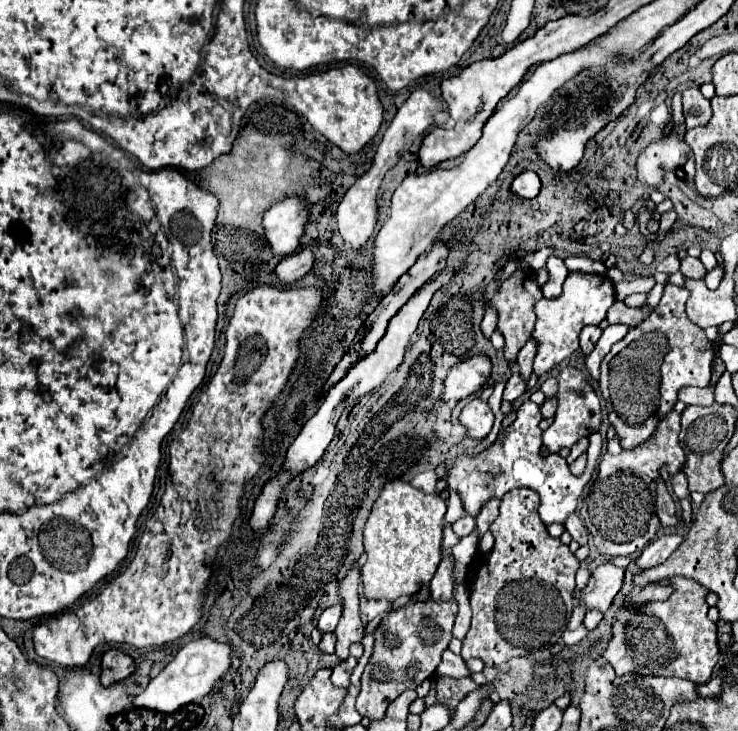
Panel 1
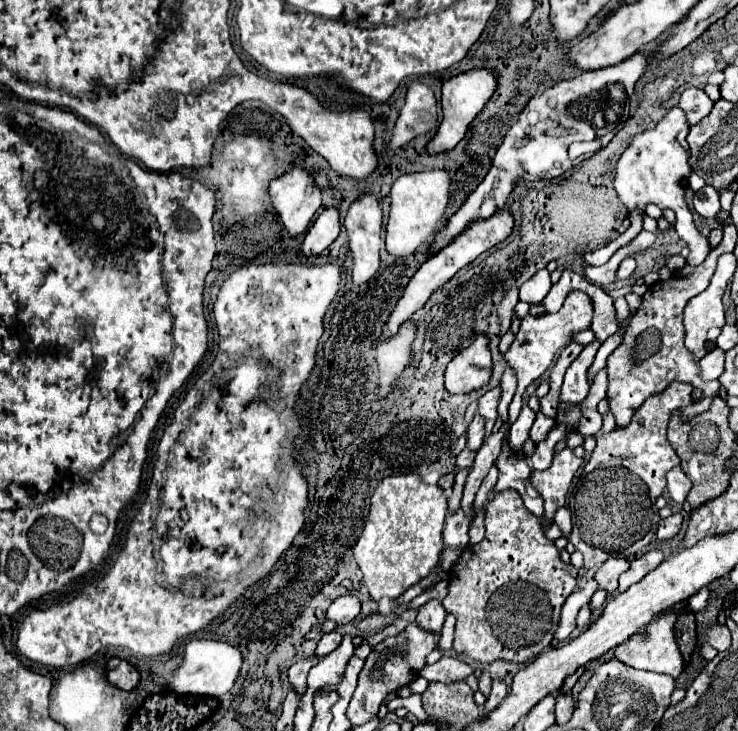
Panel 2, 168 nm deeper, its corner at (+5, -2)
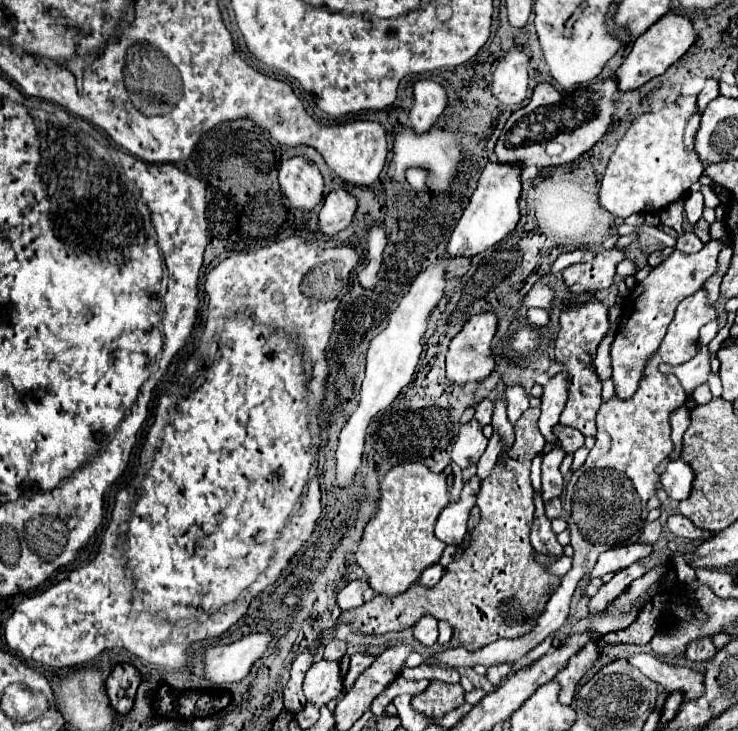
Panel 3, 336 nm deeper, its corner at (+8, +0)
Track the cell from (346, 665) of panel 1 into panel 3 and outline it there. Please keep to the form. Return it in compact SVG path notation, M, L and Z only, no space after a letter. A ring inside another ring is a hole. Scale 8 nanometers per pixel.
M362 653L352 655L352 659L350 659L350 669L348 669L348 675L346 675L346 679L344 679L344 689L350 689L352 683L356 681L356 677L358 677L374 659L376 659L374 655L362 655Z

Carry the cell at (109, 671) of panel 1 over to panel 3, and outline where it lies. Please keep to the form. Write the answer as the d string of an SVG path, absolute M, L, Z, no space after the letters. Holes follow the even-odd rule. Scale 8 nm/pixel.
M120 663L114 667L110 677L106 679L106 693L116 713L126 715L132 709L138 685L140 685L140 673L136 667L128 663Z

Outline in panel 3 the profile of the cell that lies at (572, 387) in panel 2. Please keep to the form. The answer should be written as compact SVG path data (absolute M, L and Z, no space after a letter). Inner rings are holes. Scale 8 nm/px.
M556 375L556 379L550 379L550 383L544 387L540 403L542 413L538 419L538 429L548 443L558 441L552 429L558 423L562 409L564 409L564 375Z

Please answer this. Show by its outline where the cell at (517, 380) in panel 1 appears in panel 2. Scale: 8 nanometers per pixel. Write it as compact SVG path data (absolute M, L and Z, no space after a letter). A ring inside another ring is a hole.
M499 387L487 391L487 393L479 399L479 413L481 413L485 419L497 419L499 399L501 399L501 389L499 389Z

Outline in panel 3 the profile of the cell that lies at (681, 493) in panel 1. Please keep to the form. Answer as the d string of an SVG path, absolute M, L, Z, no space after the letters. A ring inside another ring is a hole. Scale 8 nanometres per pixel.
M672 459L668 463L668 469L660 477L664 491L676 501L682 501L690 495L692 481L694 481L694 469L684 459Z

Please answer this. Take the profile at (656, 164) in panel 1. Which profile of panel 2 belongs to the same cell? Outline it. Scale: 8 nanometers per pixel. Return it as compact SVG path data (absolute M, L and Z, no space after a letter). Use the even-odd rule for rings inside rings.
M673 107L657 125L655 129L647 129L641 135L637 135L627 151L621 155L615 167L615 191L619 199L631 209L645 209L647 203L655 203L661 209L673 209L677 215L677 233L679 237L687 243L689 247L689 257L687 265L701 265L705 257L709 255L709 243L707 237L703 237L691 219L691 211L685 203L683 195L683 185L681 179L685 179L691 171L687 159L689 159L689 147L687 147L687 137L689 125L683 117L683 111L679 107Z

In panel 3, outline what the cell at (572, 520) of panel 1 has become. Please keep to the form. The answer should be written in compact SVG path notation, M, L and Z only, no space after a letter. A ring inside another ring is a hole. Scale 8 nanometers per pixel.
M554 497L554 499L546 501L544 507L546 507L546 517L548 517L548 519L556 519L556 517L560 517L560 513L562 513L560 497Z

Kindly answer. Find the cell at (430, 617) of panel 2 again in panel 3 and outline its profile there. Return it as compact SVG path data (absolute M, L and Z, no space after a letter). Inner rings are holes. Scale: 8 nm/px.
M430 615L424 617L424 619L420 619L420 621L416 623L416 627L414 627L414 637L416 637L422 645L432 647L432 645L436 643L436 639L438 639L438 621L432 619Z

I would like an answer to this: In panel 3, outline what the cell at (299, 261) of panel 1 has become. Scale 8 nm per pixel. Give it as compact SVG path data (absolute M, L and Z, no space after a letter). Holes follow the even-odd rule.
M344 189L330 191L324 199L324 207L320 211L320 229L326 235L334 235L346 229L352 223L358 201L352 193Z

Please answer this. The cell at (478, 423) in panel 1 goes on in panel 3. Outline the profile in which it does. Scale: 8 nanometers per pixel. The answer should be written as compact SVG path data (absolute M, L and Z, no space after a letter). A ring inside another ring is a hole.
M476 419L468 421L466 425L462 425L458 441L454 443L452 461L462 469L478 463L480 455L486 449L486 443L488 443L488 439L482 433L482 425L476 423Z

